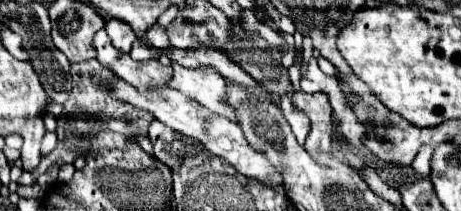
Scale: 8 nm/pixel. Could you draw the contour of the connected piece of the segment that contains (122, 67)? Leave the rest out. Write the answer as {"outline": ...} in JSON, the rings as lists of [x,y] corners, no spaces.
{"outline":[[[104,29],[94,35],[94,47],[98,51],[98,61],[118,73],[126,83],[132,83],[132,87],[140,87],[140,91],[146,91],[148,87],[162,85],[164,77],[160,77],[160,61],[132,61],[130,55],[124,55],[112,47]]]}

